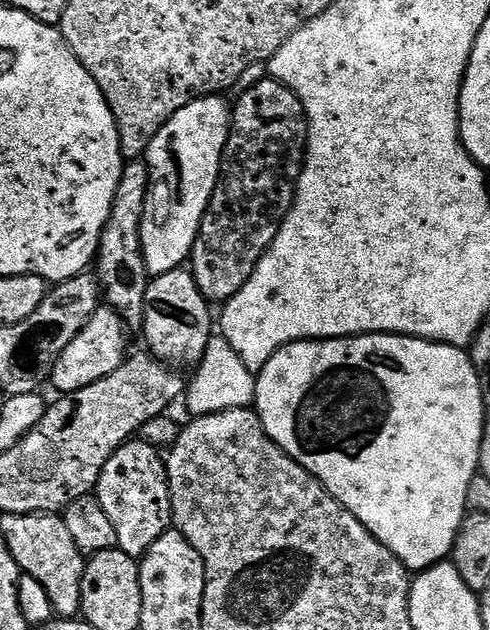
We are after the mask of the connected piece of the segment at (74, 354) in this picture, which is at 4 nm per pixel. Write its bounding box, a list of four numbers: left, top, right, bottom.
[51,307,127,394]

